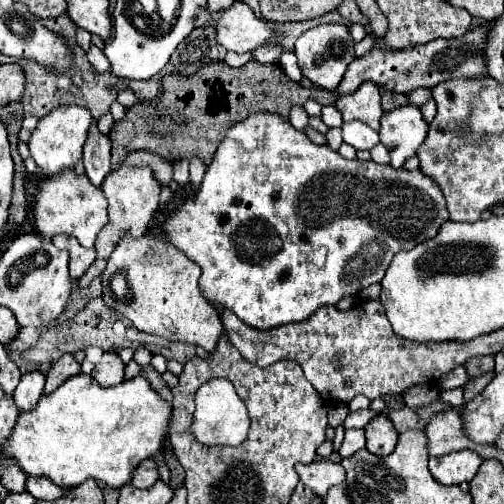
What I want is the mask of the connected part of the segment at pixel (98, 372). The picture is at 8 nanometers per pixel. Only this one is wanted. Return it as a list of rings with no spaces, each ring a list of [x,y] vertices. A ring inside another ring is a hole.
[[[103,352],[103,358],[99,364],[95,364],[95,370],[91,374],[101,388],[117,386],[125,380],[125,364],[115,352]]]

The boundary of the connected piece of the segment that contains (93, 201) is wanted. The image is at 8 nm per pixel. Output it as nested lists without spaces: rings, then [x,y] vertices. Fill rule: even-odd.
[[[73,170],[59,176],[41,180],[39,194],[35,202],[35,224],[37,230],[45,236],[67,234],[79,240],[81,246],[93,248],[95,238],[103,224],[107,222],[107,200],[99,188],[95,188],[87,176],[77,176]]]

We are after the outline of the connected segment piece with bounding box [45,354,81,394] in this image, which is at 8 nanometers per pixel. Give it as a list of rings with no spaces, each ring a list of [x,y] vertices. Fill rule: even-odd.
[[[65,354],[61,356],[47,372],[47,382],[45,382],[45,394],[55,392],[69,376],[79,374],[79,362],[73,358],[73,354]]]

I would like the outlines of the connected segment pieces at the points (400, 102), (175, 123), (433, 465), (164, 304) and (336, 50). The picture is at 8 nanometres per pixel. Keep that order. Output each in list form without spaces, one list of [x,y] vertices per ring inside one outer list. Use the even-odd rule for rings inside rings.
[[[381,88],[381,104],[383,104],[383,110],[385,112],[391,112],[393,108],[399,108],[399,106],[407,106],[411,104],[407,96],[403,94],[393,94],[393,92],[387,92]]]
[[[255,58],[239,68],[213,62],[193,76],[169,74],[163,78],[163,96],[157,102],[139,102],[127,110],[121,122],[115,122],[109,134],[113,142],[113,168],[133,150],[157,152],[167,162],[197,156],[203,164],[209,164],[219,140],[235,122],[245,120],[253,112],[275,112],[289,118],[291,106],[303,106],[309,96],[311,90],[289,80],[280,66],[261,64]]]
[[[459,450],[447,456],[429,458],[429,470],[437,482],[451,486],[461,482],[471,482],[481,466],[481,458],[475,450]]]
[[[125,236],[109,256],[107,268],[101,274],[103,300],[111,310],[131,320],[137,330],[165,338],[169,342],[201,346],[211,354],[215,352],[215,346],[223,334],[223,322],[219,310],[203,300],[199,292],[199,276],[201,268],[165,240],[157,236]],[[115,274],[125,276],[129,286],[127,302],[119,300],[111,290],[111,278]]]
[[[321,24],[299,36],[299,40],[295,44],[295,56],[299,60],[299,68],[305,78],[309,78],[313,84],[317,84],[325,90],[335,90],[341,84],[347,66],[355,60],[355,42],[353,42],[347,26]]]

